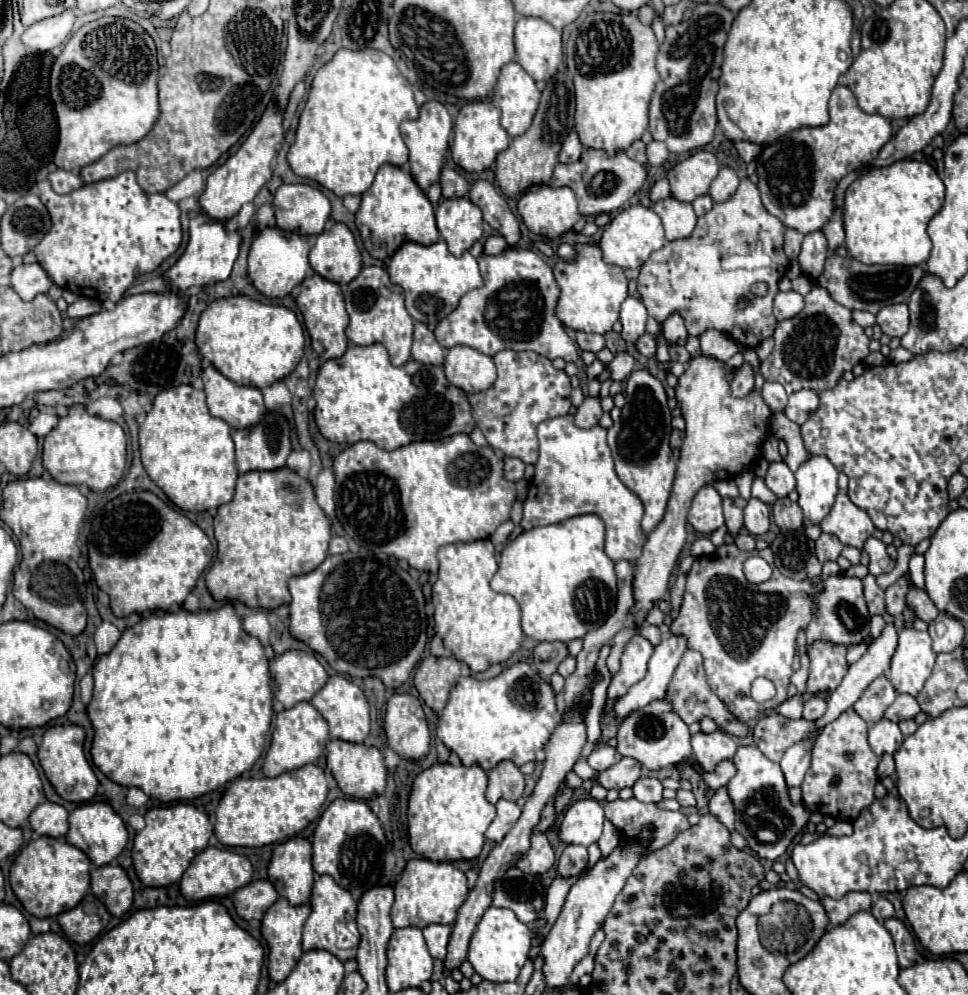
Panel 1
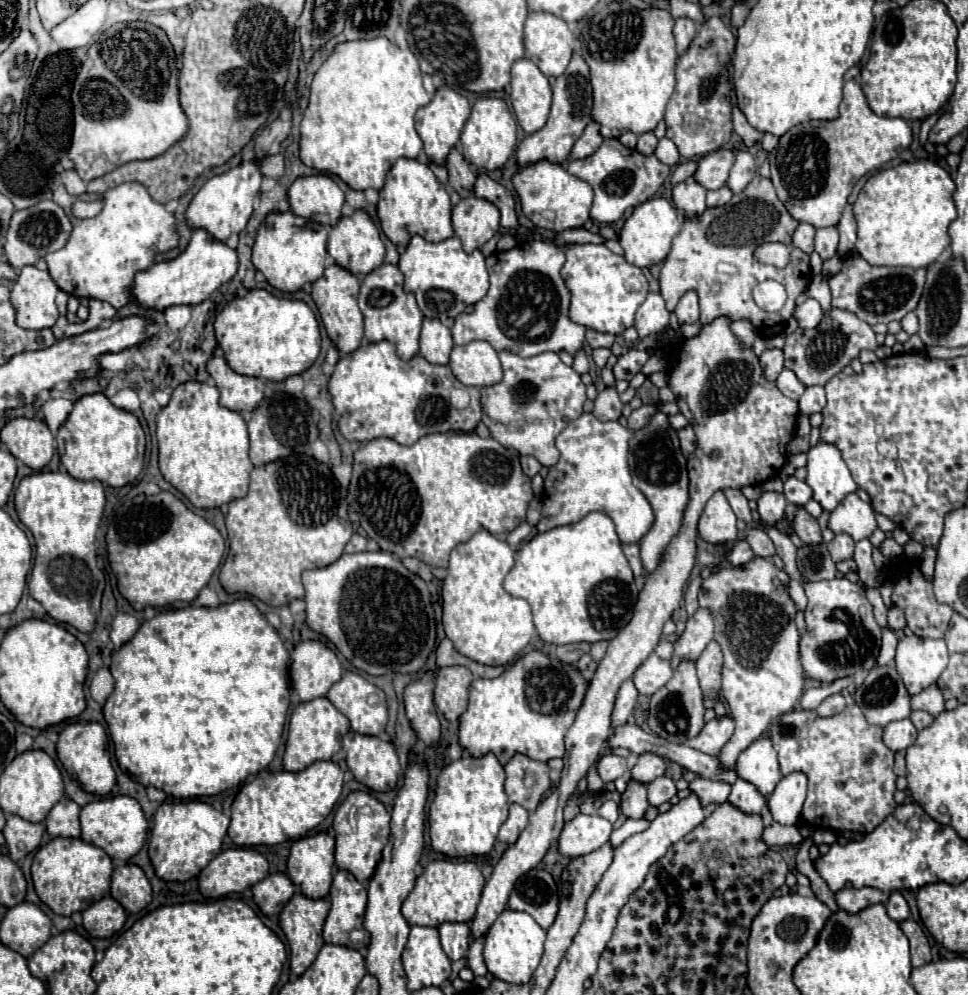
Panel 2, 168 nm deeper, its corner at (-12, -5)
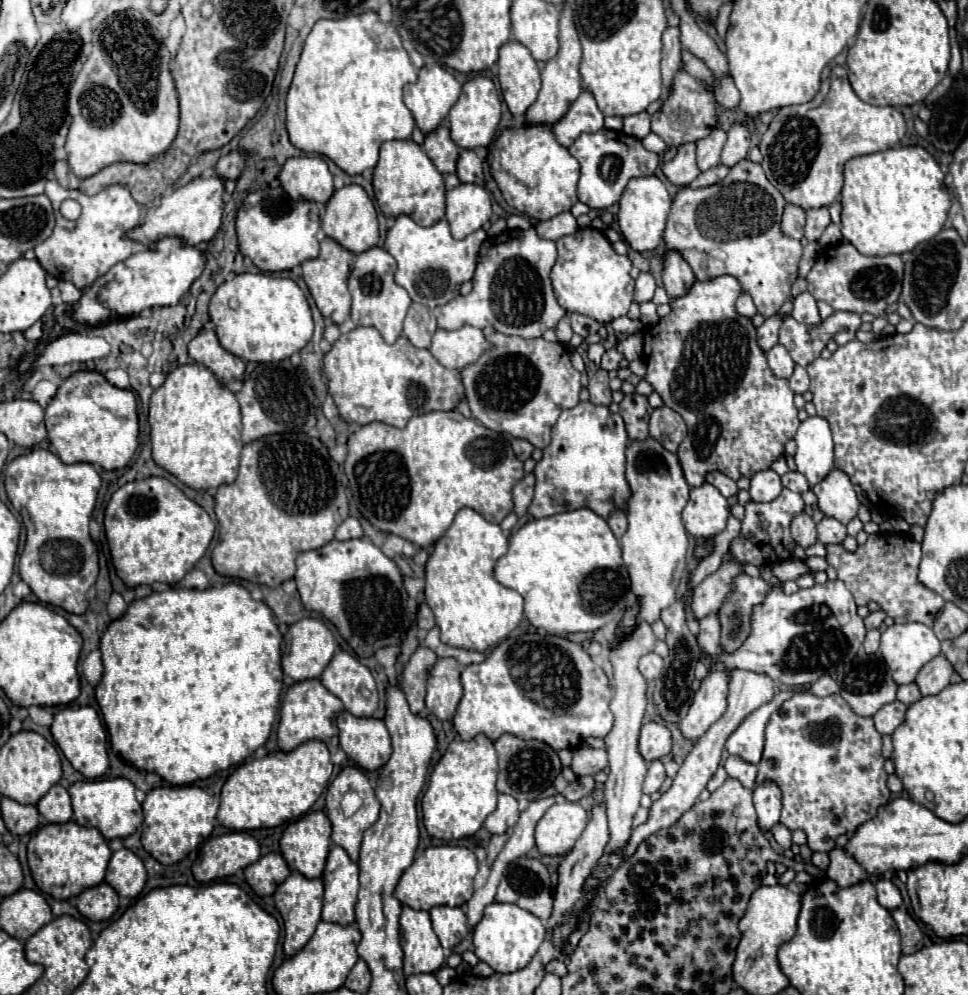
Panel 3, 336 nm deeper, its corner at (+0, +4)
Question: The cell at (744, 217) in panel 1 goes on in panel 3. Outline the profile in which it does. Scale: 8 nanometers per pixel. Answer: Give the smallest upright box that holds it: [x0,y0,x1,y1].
[665,160,801,318]

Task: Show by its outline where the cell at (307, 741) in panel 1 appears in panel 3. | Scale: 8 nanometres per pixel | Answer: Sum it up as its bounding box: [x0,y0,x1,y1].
[277,680,343,752]

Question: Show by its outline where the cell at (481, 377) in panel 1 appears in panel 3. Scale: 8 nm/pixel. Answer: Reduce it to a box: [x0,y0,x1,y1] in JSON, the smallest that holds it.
[429,326,491,370]

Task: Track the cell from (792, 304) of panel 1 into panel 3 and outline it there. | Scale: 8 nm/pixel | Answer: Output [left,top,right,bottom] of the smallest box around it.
[791,292,821,324]

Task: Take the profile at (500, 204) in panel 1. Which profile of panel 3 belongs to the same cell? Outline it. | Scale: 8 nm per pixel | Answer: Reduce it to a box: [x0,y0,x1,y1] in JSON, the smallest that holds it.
[457,150,485,186]

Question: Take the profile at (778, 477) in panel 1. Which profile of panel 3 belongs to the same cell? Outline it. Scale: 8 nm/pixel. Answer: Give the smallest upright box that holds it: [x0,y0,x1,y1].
[781,472,809,494]

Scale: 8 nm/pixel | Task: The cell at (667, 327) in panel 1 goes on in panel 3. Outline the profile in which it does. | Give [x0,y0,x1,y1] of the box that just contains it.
[663,252,695,298]

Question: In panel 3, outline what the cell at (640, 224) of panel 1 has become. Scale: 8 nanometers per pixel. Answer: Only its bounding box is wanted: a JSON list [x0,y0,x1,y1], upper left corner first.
[617,176,671,252]

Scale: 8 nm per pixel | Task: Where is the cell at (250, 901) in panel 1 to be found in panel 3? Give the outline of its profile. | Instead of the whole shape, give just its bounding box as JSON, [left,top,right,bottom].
[245,852,289,896]

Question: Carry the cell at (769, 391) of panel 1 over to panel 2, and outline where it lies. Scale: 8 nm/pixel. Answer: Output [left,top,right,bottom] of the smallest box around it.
[775,369,805,399]

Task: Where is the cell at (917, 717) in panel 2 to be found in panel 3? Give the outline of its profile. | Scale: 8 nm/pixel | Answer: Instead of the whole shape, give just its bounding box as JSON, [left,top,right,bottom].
[897,684,921,706]

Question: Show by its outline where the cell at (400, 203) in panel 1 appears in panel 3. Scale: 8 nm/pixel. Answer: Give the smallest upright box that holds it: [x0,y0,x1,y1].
[373,140,445,226]

